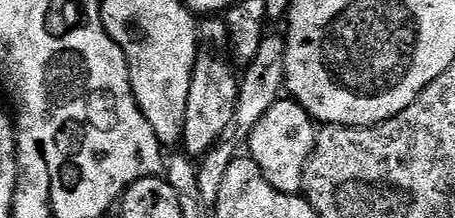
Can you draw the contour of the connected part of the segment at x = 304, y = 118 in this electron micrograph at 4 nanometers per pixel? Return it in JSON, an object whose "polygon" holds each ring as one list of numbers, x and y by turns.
{"polygon":[[280,97,248,133,248,155,258,166,268,185,272,185,272,189,285,195,296,195,302,191,304,169,314,152,315,138,315,120,310,118,308,112,295,99]]}

